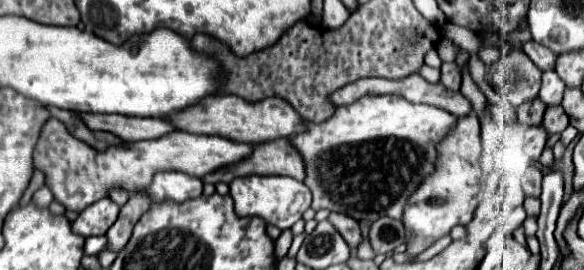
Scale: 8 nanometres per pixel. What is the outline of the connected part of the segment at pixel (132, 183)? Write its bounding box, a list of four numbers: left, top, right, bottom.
[33,119,253,211]

